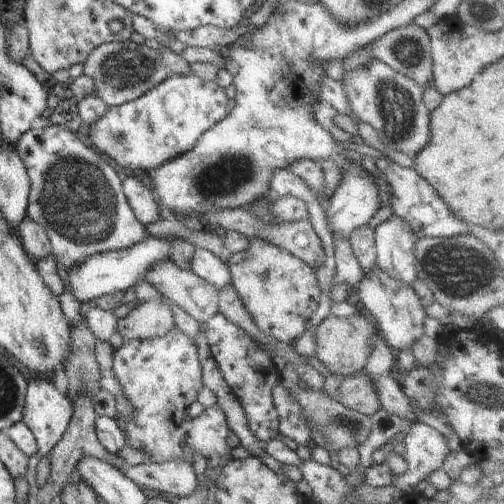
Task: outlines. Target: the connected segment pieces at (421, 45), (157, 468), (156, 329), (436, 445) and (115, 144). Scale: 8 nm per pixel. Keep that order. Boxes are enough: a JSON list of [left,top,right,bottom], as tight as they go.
[[358,23,433,88],[122,459,198,497],[117,299,174,339],[403,421,454,483],[88,73,228,176]]

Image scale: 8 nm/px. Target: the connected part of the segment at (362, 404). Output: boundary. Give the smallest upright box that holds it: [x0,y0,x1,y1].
[338,373,381,417]

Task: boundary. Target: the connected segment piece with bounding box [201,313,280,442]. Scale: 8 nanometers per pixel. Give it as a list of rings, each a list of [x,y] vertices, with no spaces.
[[[220,313],[212,316],[201,327],[206,336],[212,359],[242,406],[249,423],[249,430],[261,442],[270,440],[279,425],[279,417],[273,404],[272,395],[273,389],[280,383],[280,376],[276,366],[267,356],[268,352],[262,351],[252,338]]]

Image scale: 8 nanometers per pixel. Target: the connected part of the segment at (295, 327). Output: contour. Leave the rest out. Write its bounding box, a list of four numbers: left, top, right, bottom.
[226,239,322,344]

